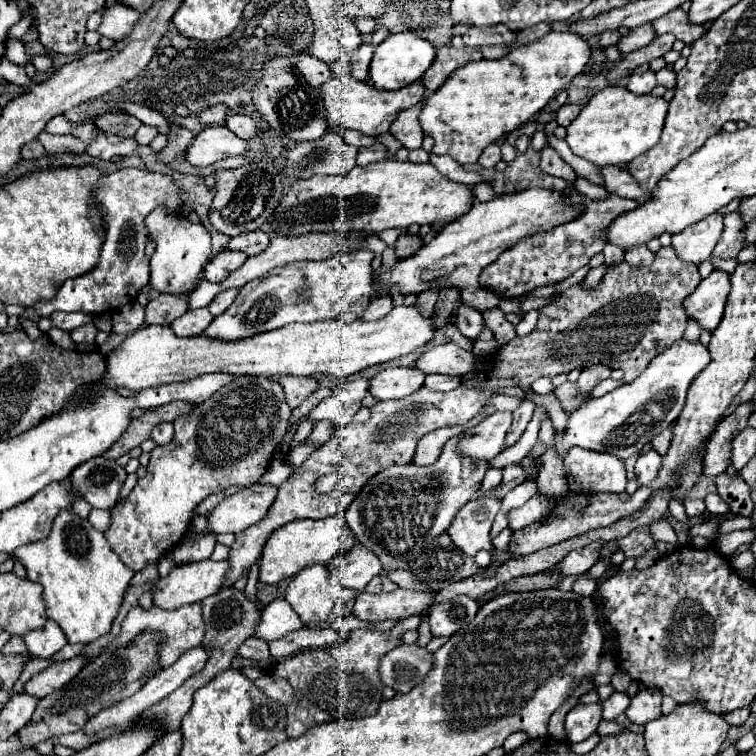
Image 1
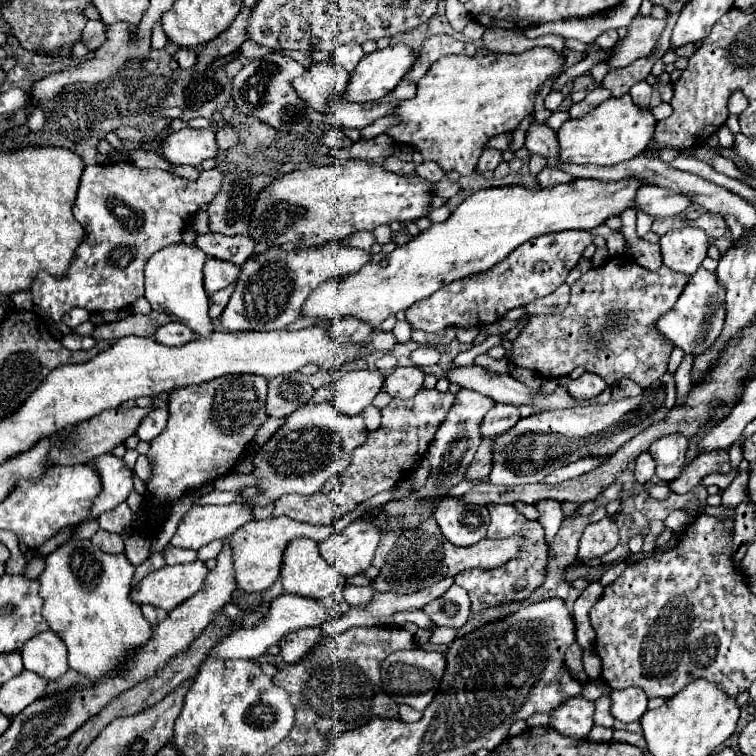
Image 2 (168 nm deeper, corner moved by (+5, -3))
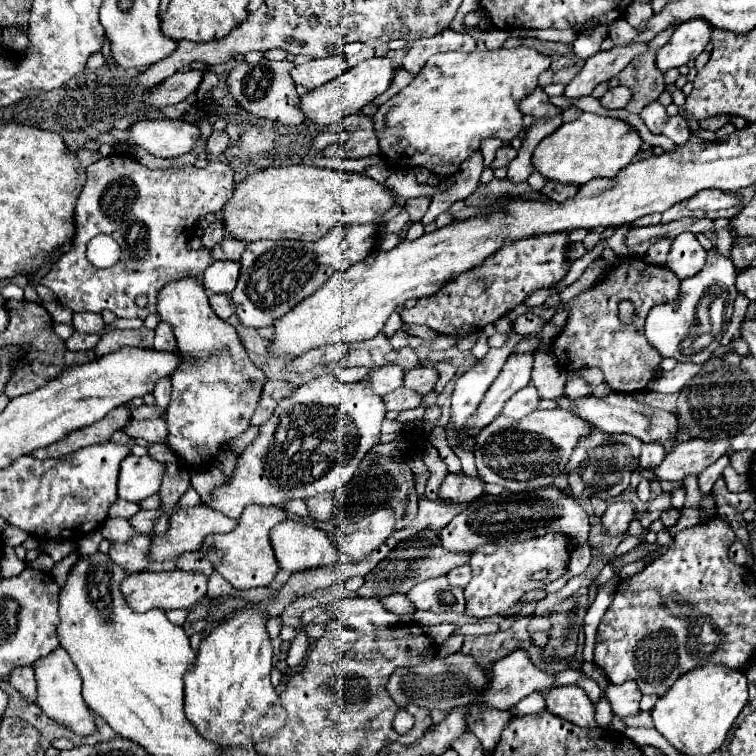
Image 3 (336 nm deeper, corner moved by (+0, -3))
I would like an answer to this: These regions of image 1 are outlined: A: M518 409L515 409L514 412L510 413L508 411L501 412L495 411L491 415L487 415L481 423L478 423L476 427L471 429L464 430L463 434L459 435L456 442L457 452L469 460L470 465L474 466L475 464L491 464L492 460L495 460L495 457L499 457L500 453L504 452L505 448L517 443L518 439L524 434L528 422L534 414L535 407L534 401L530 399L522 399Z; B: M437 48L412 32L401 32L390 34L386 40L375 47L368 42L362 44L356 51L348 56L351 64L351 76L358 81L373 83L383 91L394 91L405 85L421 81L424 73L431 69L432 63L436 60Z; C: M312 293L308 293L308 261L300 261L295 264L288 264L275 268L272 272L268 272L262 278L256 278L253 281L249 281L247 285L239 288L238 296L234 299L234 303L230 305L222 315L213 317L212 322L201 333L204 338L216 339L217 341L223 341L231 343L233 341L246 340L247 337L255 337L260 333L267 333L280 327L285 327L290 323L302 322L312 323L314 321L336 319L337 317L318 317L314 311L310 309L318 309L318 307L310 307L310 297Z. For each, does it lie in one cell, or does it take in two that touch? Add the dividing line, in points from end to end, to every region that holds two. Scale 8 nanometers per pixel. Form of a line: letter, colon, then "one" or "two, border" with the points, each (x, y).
A: two, border (511, 413), (511, 421), (504, 441), (505, 447)
B: two, border (375, 47), (369, 64), (369, 81)
C: one

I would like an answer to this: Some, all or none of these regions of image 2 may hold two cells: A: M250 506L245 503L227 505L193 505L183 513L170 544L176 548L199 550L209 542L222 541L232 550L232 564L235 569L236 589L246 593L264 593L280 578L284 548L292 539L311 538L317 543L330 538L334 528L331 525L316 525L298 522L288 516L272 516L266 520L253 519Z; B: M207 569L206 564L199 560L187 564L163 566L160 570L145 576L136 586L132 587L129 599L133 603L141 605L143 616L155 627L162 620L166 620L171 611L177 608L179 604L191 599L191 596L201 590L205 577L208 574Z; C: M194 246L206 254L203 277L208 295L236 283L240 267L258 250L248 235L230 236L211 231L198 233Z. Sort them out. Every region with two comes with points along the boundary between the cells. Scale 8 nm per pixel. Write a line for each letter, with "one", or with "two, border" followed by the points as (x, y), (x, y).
A: two, border (253, 519), (247, 521), (221, 540)
B: two, border (141, 605), (150, 604), (162, 607), (169, 613)
C: two, border (206, 257), (224, 259), (228, 262), (237, 263), (240, 266)

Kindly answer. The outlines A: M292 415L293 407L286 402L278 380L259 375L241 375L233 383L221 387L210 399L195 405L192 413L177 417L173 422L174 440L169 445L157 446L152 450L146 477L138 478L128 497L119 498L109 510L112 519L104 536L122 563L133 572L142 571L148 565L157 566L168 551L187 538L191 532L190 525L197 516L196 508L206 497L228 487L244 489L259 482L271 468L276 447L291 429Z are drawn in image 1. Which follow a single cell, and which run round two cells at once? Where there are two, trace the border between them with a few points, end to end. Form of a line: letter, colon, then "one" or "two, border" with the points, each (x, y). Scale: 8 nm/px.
A: one

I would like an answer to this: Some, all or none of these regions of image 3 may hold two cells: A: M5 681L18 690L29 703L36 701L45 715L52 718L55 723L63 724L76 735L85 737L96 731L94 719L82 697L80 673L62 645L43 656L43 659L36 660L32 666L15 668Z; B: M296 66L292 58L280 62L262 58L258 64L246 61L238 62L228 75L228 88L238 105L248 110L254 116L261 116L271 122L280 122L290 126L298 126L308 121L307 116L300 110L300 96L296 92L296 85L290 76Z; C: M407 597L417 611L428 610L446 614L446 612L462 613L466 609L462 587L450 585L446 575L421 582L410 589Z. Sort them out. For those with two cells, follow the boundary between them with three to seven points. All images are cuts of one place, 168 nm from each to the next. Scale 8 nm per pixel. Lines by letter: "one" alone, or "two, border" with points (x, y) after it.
A: two, border (32, 666), (36, 684), (36, 700)
B: one
C: one

